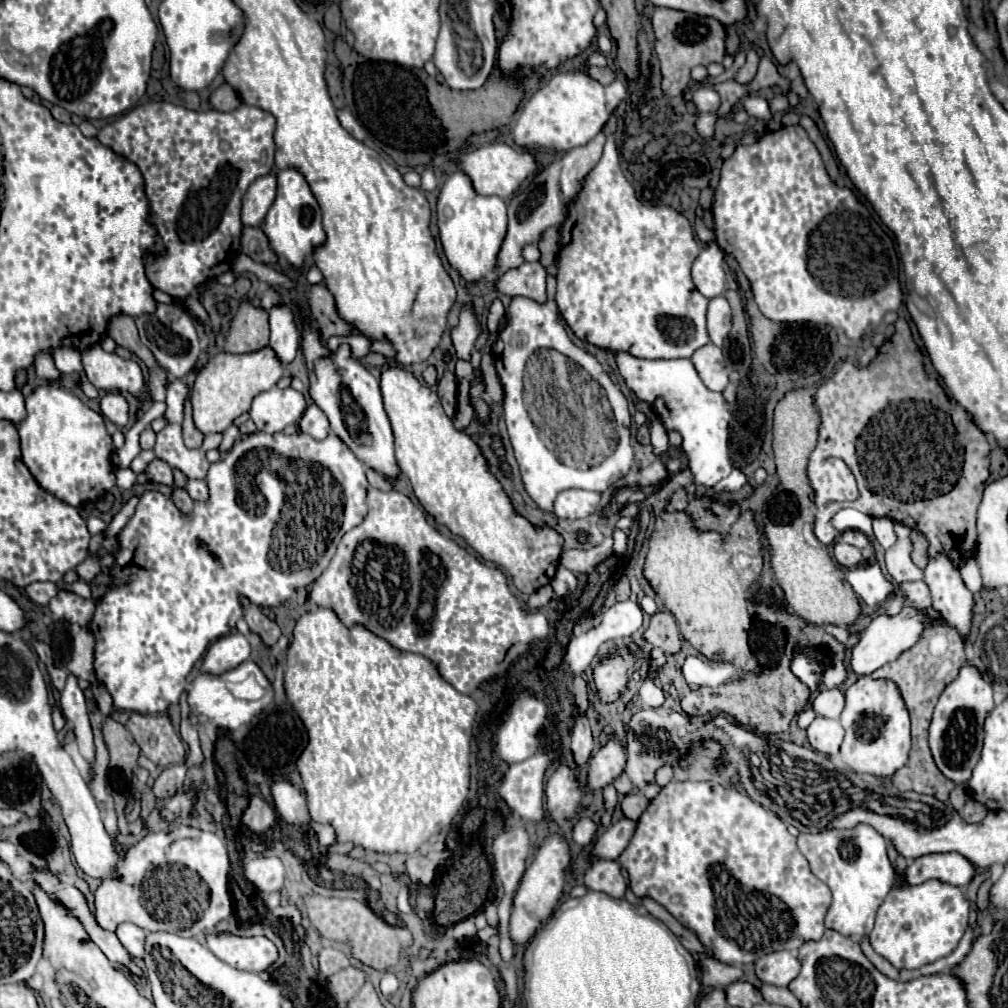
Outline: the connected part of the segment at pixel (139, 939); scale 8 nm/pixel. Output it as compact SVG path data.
M119 925L117 927L117 937L123 943L123 947L133 955L141 957L143 953L143 941L145 941L145 931L137 925Z

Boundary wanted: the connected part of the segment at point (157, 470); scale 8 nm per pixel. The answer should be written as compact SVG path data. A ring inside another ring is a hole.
M153 459L145 473L143 473L143 479L149 483L165 483L165 485L173 485L173 473L171 473L171 467L161 461L161 459Z

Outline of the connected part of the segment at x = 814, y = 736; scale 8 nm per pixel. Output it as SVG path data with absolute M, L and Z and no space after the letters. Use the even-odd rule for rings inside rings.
M815 717L815 721L807 727L807 737L813 749L827 753L827 755L837 755L841 741L843 741L843 727L837 719L829 717Z

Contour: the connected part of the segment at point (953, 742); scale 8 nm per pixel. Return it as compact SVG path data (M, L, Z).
M965 663L959 669L957 679L949 683L941 693L937 709L933 713L931 727L929 727L929 747L931 747L933 759L941 769L941 773L951 781L965 783L971 777L973 765L977 763L977 757L981 753L983 721L989 709L993 707L995 707L995 701L993 701L991 683L983 679L983 673L977 667L973 667L971 663Z

